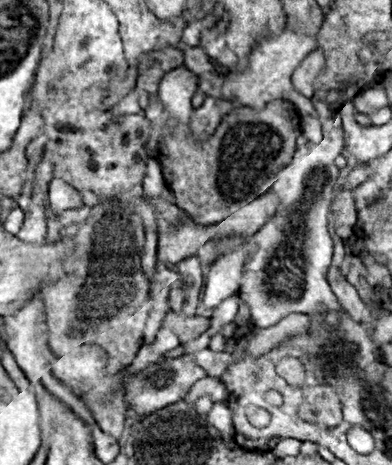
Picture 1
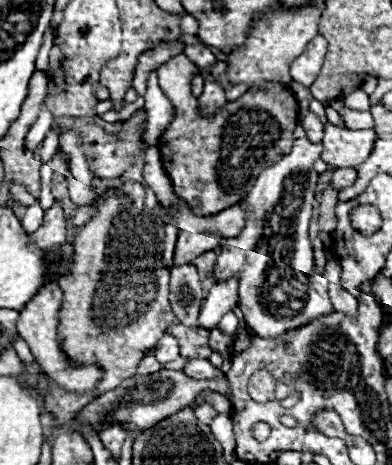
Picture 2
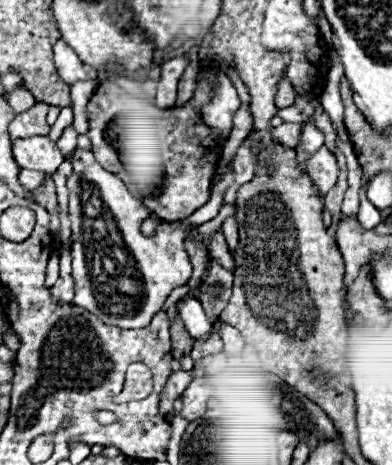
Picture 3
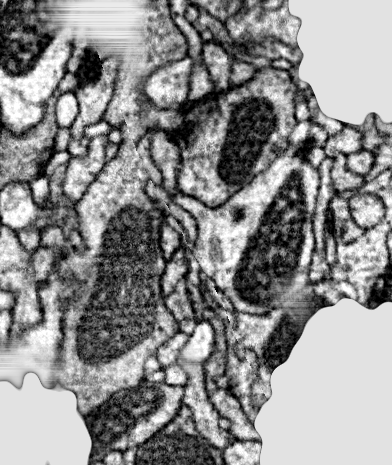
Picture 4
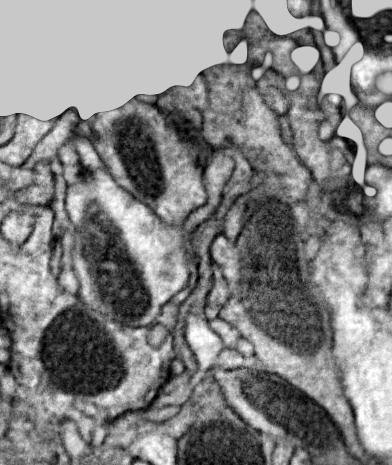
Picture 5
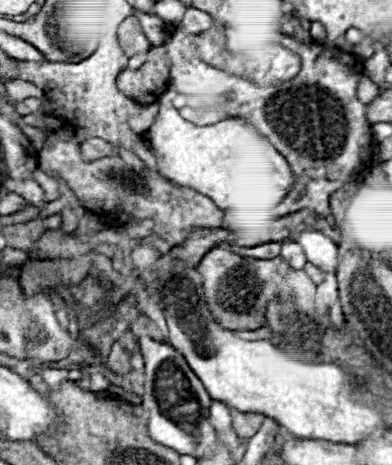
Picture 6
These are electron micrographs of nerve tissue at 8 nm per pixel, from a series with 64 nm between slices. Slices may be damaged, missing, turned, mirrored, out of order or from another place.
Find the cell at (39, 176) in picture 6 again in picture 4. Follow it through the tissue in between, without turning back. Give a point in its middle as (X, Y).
(242, 72)

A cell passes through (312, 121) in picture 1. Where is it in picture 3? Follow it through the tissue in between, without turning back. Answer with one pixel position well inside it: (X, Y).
(67, 143)

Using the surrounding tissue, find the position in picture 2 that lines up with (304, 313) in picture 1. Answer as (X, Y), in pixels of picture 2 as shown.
(305, 325)

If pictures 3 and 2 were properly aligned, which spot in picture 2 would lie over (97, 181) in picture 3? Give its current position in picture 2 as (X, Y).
(284, 177)

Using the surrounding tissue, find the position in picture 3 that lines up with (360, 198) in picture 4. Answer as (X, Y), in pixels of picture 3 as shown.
(24, 213)

